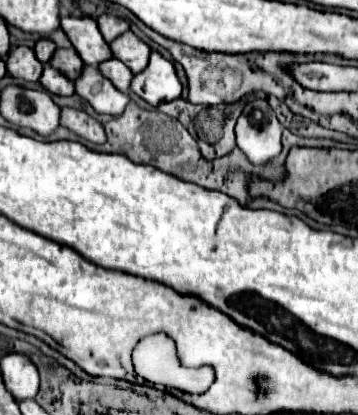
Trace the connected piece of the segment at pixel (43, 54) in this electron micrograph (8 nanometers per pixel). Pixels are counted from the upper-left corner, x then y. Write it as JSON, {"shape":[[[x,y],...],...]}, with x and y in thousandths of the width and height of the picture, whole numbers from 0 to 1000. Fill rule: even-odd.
{"shape":[[[123,92],[123,96],[112,96],[112,101],[101,106],[95,125],[101,125],[101,140],[117,145],[117,154],[134,154],[140,140],[151,135],[151,125],[156,125],[156,106],[151,106],[145,96],[128,96],[128,92]]]}

